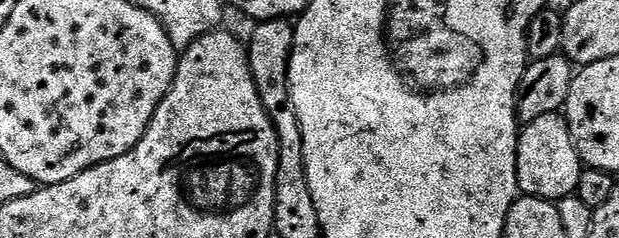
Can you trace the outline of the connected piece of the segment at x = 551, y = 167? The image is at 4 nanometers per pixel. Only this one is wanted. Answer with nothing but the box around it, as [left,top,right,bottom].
[516,114,584,201]

